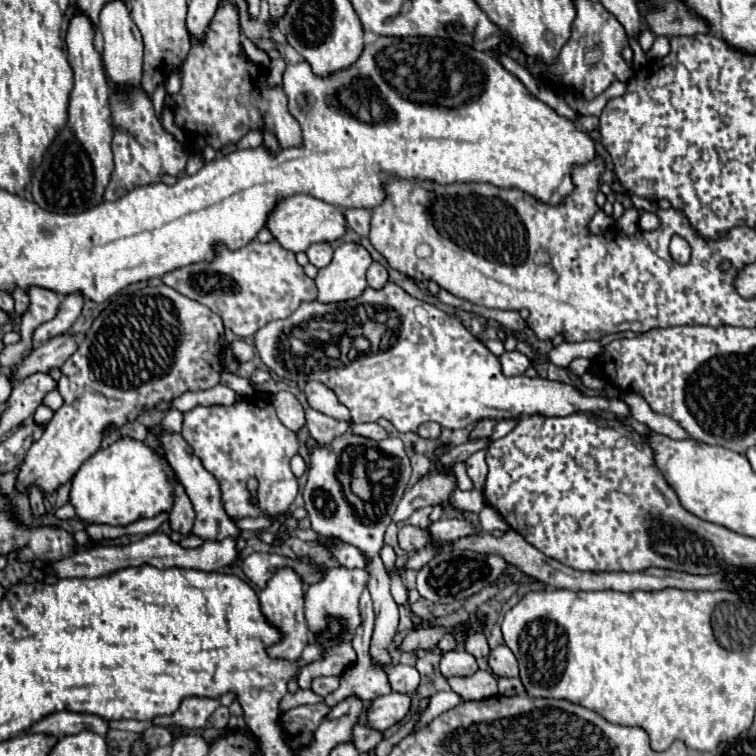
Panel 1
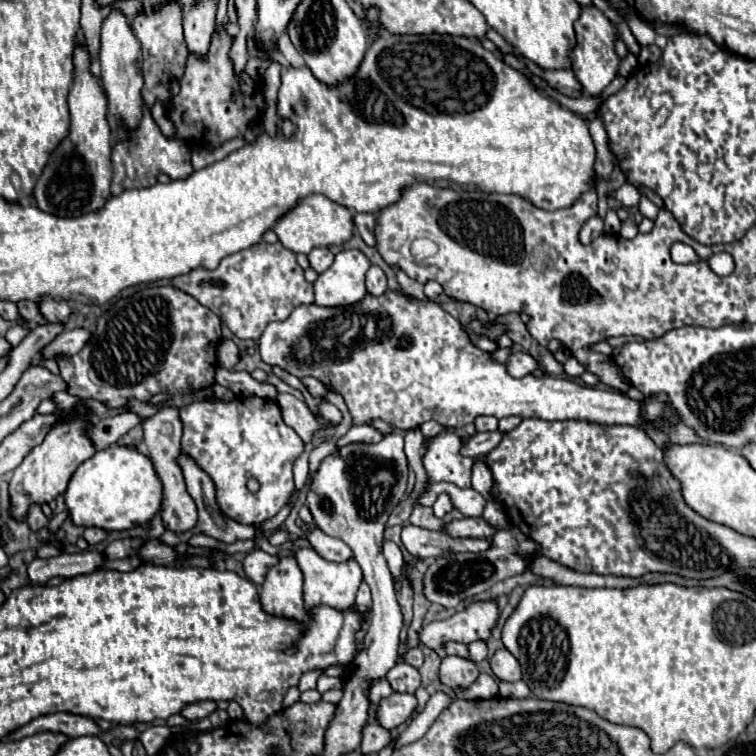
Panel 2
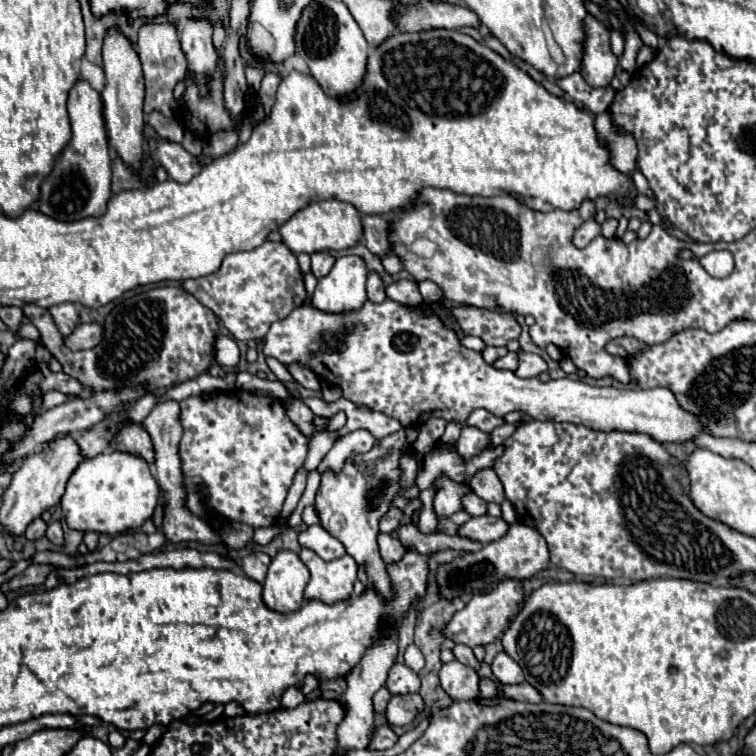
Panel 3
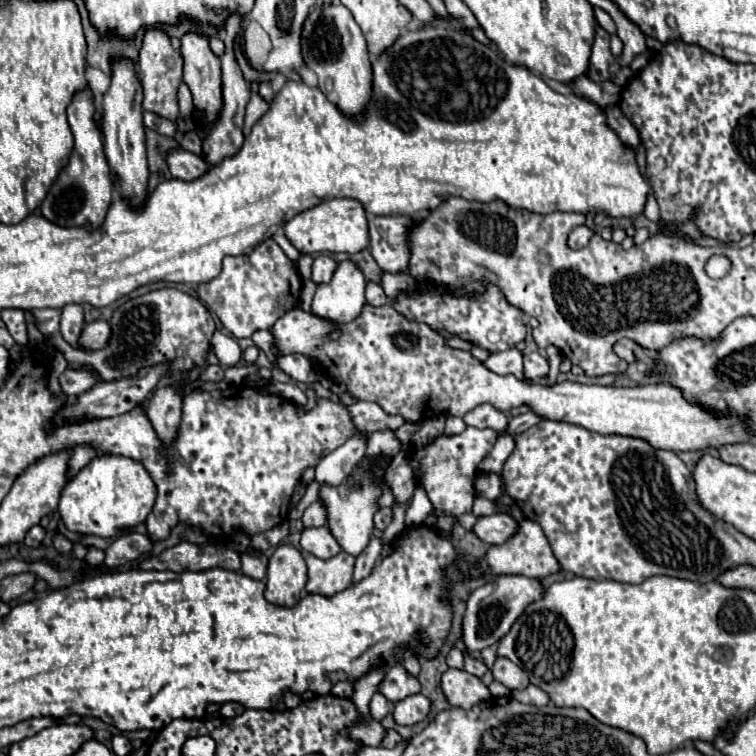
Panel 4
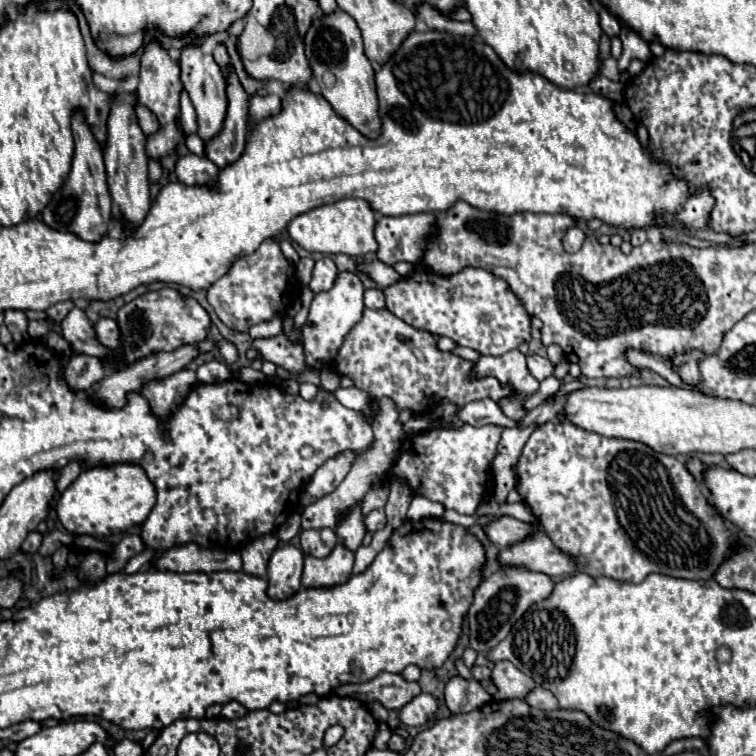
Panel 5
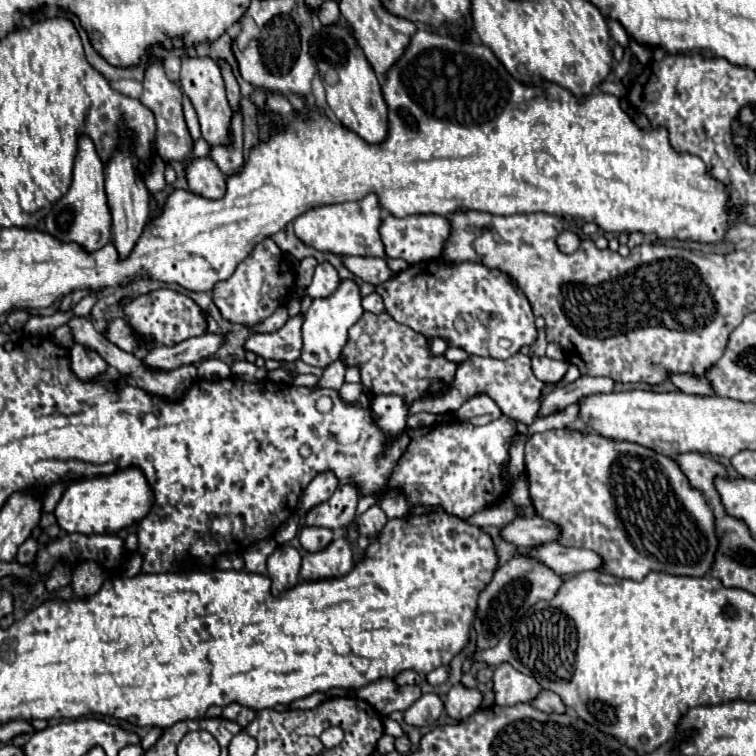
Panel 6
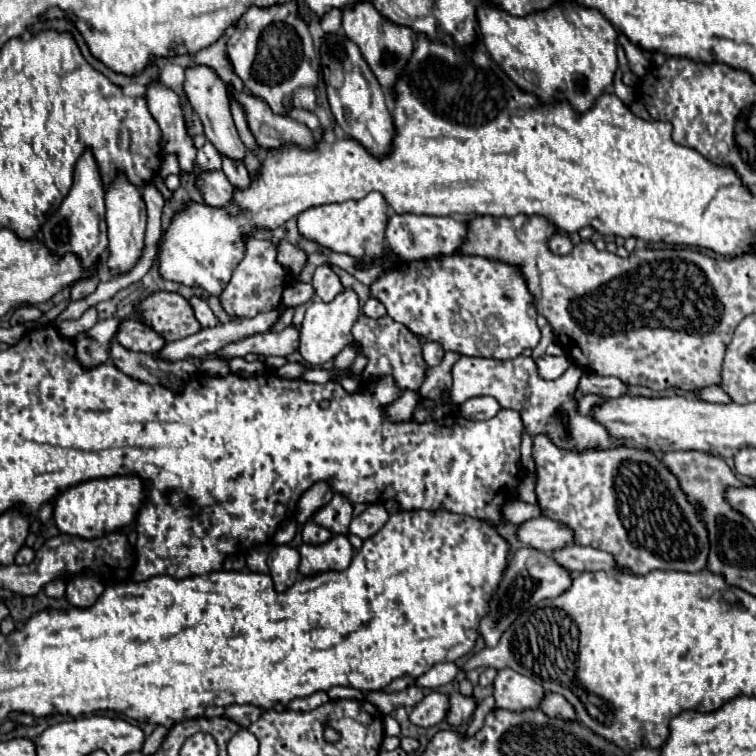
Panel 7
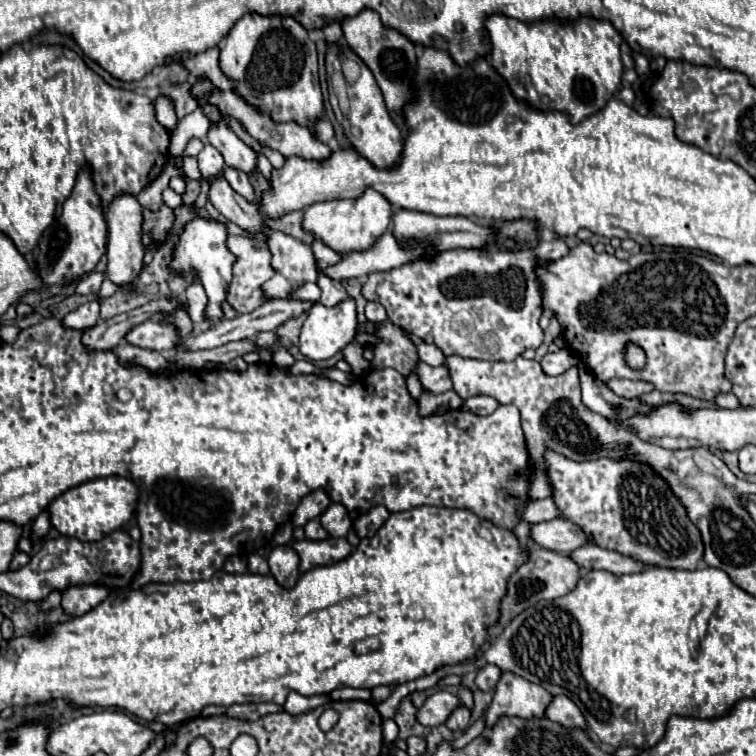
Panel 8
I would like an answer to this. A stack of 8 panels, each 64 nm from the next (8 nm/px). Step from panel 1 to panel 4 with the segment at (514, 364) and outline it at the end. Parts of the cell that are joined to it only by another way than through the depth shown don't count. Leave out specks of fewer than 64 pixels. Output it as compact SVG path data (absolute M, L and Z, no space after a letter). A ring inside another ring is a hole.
M538 352L524 354L524 374L526 374L526 378L530 378L534 382L546 378L548 376L548 360L544 356L540 356Z

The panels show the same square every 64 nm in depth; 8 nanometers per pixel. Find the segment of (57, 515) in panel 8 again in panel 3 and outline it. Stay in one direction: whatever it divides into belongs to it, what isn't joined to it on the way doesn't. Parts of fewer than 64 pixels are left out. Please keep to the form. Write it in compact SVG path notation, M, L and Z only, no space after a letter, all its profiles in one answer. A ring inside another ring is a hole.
M112 450L92 460L80 462L80 466L68 480L60 508L66 516L66 524L72 530L116 536L140 528L152 516L158 494L160 488L156 484L156 478L140 456Z

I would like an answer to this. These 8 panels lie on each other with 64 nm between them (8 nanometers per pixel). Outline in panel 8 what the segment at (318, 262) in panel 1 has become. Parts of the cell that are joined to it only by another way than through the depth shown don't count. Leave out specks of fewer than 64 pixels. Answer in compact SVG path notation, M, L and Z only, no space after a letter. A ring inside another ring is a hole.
M320 276L318 286L322 288L322 298L320 304L332 308L344 300L348 300L348 292L344 290L344 286L338 280L328 280L328 276Z

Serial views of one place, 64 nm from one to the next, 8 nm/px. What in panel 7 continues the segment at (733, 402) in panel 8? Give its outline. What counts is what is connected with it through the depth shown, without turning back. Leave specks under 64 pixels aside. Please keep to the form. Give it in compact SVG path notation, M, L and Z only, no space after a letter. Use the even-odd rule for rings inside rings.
M712 386L712 388L702 388L698 392L698 396L706 402L716 402L716 404L730 404L732 398L728 396L728 392L724 392L720 386Z

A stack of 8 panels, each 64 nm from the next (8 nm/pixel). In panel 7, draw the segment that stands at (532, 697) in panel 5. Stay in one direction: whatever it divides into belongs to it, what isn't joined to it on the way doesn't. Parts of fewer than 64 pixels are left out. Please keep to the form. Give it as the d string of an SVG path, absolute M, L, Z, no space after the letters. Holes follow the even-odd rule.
M548 694L544 698L544 704L540 710L550 716L550 718L560 718L560 720L576 720L576 710L574 706L560 694Z

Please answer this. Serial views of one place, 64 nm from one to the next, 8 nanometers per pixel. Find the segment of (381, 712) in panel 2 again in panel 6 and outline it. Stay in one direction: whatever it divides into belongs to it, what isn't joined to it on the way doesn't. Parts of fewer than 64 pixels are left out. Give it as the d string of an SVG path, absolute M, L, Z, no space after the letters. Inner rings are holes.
M422 694L406 712L404 720L412 726L430 726L444 712L444 702L438 694Z

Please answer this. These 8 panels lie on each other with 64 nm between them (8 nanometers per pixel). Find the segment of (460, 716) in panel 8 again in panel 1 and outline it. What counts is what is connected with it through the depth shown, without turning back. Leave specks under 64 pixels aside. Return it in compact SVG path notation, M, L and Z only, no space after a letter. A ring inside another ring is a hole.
M458 650L458 652L446 652L442 654L440 660L440 672L444 678L468 678L478 670L476 660L472 654L468 654L466 650Z

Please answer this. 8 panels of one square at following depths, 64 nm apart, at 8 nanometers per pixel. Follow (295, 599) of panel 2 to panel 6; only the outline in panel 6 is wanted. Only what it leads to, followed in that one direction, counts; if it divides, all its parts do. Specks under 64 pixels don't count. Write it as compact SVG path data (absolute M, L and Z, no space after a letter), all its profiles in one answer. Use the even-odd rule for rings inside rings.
M290 544L278 546L268 558L268 576L272 580L272 594L278 596L284 590L298 584L300 552Z

